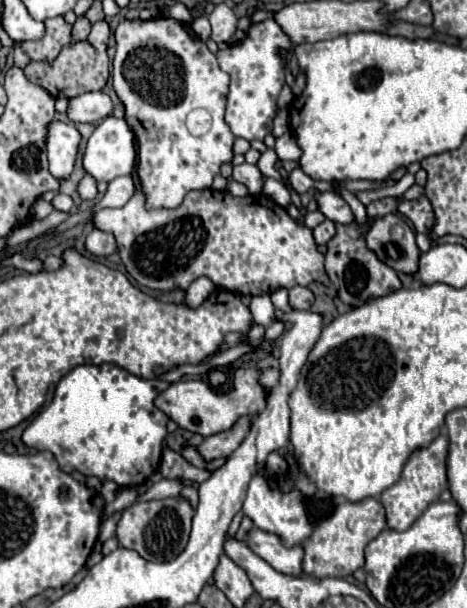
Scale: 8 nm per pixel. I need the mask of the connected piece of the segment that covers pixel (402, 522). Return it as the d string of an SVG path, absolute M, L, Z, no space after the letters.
M441 433L429 447L415 451L411 455L411 459L407 461L407 465L401 473L401 479L381 493L379 501L385 507L385 519L387 519L389 529L395 529L395 531L409 529L413 525L413 521L427 509L427 505L437 501L439 495L447 489L447 485L449 485L447 455L449 455L449 437L445 433Z

